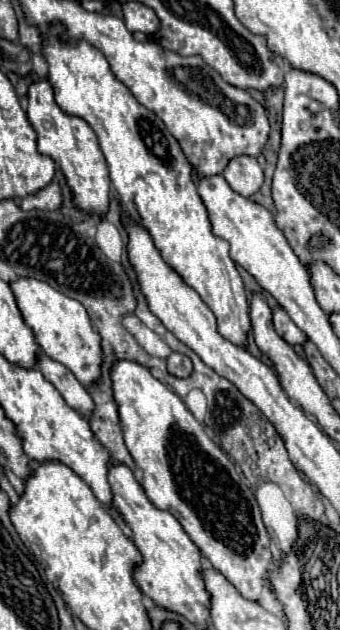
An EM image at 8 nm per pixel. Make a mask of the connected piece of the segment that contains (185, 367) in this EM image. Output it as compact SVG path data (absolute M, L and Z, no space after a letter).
M172 352L166 362L168 362L168 372L170 372L172 376L176 376L176 378L186 378L186 376L192 372L192 362L190 362L190 358L184 356L184 354Z

